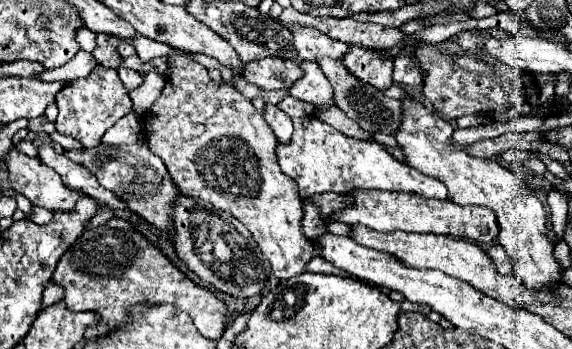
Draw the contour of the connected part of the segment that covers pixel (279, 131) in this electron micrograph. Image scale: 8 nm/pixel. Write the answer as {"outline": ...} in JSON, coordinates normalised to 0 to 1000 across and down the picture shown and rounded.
{"outline":[[[465,298],[462,315],[465,315],[462,321],[462,344],[476,367],[483,401],[490,413],[503,413],[503,401],[510,390],[510,344],[507,344],[507,332],[497,327],[486,304],[476,304],[476,298]]]}

